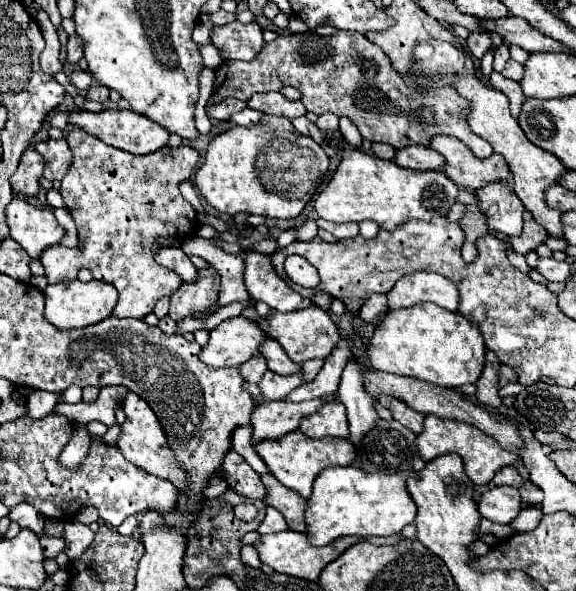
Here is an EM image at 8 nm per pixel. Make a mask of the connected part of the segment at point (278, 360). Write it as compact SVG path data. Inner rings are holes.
M270 339L266 341L262 347L260 347L262 355L266 357L268 361L268 369L278 373L278 375L296 375L296 373L302 373L302 365L292 361L286 351L282 349L282 345L278 345L278 341Z

